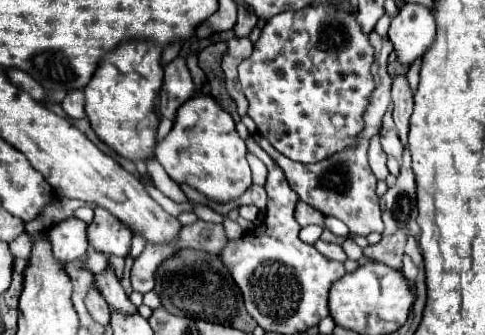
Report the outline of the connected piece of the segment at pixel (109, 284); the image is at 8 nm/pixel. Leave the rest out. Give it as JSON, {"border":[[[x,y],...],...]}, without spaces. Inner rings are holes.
{"border":[[[107,262],[107,268],[105,272],[101,274],[95,274],[93,278],[95,282],[95,288],[101,292],[101,296],[107,300],[107,304],[115,306],[117,310],[123,310],[125,314],[133,314],[137,312],[137,308],[129,302],[129,298],[125,296],[121,284],[119,284],[119,278],[115,276],[115,268]]]}

